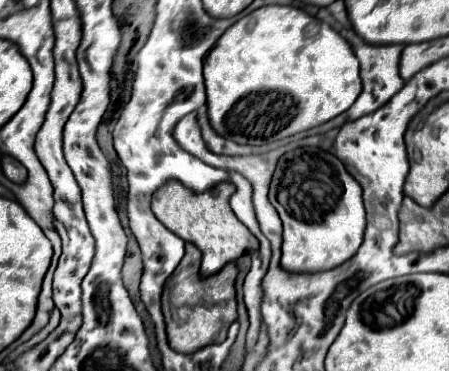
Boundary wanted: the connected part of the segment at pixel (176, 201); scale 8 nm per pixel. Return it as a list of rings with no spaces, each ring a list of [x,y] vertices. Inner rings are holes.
[[[177,180],[165,182],[153,198],[151,198],[151,210],[153,214],[177,236],[181,236],[185,242],[193,242],[201,252],[201,276],[211,276],[219,268],[223,268],[227,262],[237,260],[245,250],[251,248],[251,232],[243,222],[237,220],[229,206],[229,198],[235,192],[235,186],[231,182],[221,182],[201,194],[191,192]]]

